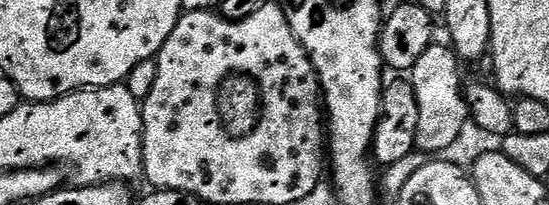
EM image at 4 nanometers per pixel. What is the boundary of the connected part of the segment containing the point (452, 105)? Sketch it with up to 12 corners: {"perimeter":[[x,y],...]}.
{"perimeter":[[433,43],[410,72],[416,149],[438,155],[470,123],[461,60]]}

